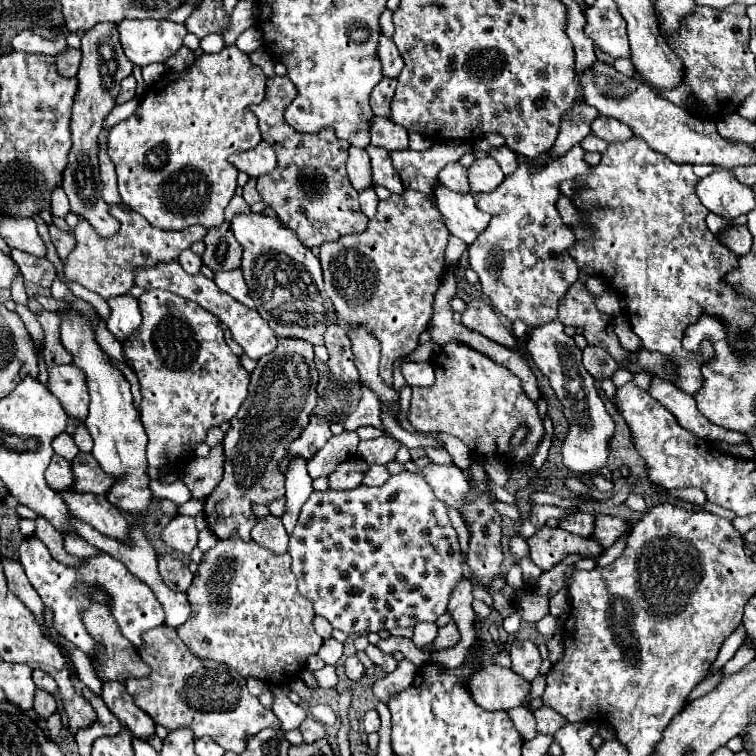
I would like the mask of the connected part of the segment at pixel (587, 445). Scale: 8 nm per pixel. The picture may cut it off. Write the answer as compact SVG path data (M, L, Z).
M559 320L541 324L537 328L529 328L525 348L541 370L541 374L551 382L559 402L563 404L563 414L569 420L569 434L563 442L563 464L565 468L577 474L597 472L607 464L607 450L609 438L615 430L611 416L607 414L603 400L595 388L595 380L585 370L581 362L581 350L575 346L573 338L563 332L563 324Z

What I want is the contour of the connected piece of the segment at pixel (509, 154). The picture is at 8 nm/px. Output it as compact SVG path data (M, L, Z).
M507 146L493 148L493 150L489 150L489 154L491 154L491 158L495 158L495 162L501 166L501 170L503 170L505 176L509 176L509 174L513 173L519 166L517 154L509 150Z

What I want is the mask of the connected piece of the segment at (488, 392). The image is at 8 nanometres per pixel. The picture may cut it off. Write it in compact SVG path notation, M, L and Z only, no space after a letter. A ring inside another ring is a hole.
M447 344L447 348L443 348L441 354L431 360L431 364L435 368L435 384L429 388L413 388L411 408L407 412L407 420L411 422L411 426L423 434L429 434L429 430L433 430L455 436L463 440L469 448L473 450L477 448L477 456L493 454L507 458L517 468L527 468L529 458L535 452L535 446L539 446L543 438L543 420L537 414L537 406L525 396L519 378L507 368L495 364L493 360L487 360L487 356L479 356L479 352L471 352L471 348L463 348L463 344ZM519 424L527 424L529 434L521 446L511 448L509 440Z

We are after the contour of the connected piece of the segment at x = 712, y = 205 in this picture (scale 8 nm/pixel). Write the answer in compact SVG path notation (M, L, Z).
M717 168L713 174L701 178L695 192L709 212L725 220L735 220L755 208L755 192L739 184L729 170Z

